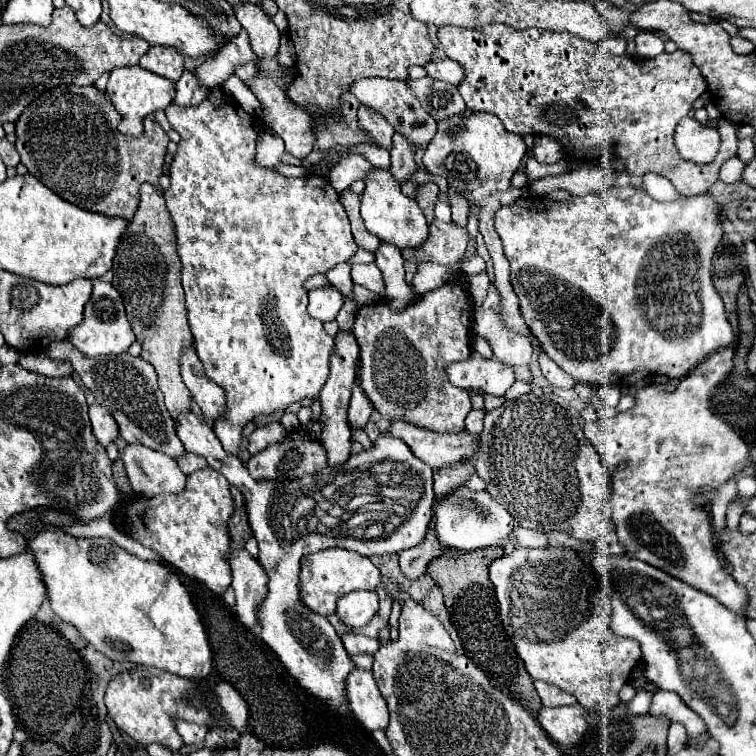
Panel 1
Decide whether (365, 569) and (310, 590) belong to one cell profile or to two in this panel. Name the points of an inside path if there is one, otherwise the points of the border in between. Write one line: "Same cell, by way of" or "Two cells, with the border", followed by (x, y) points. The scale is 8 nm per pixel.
Same cell, by way of (329, 564), (317, 576)

